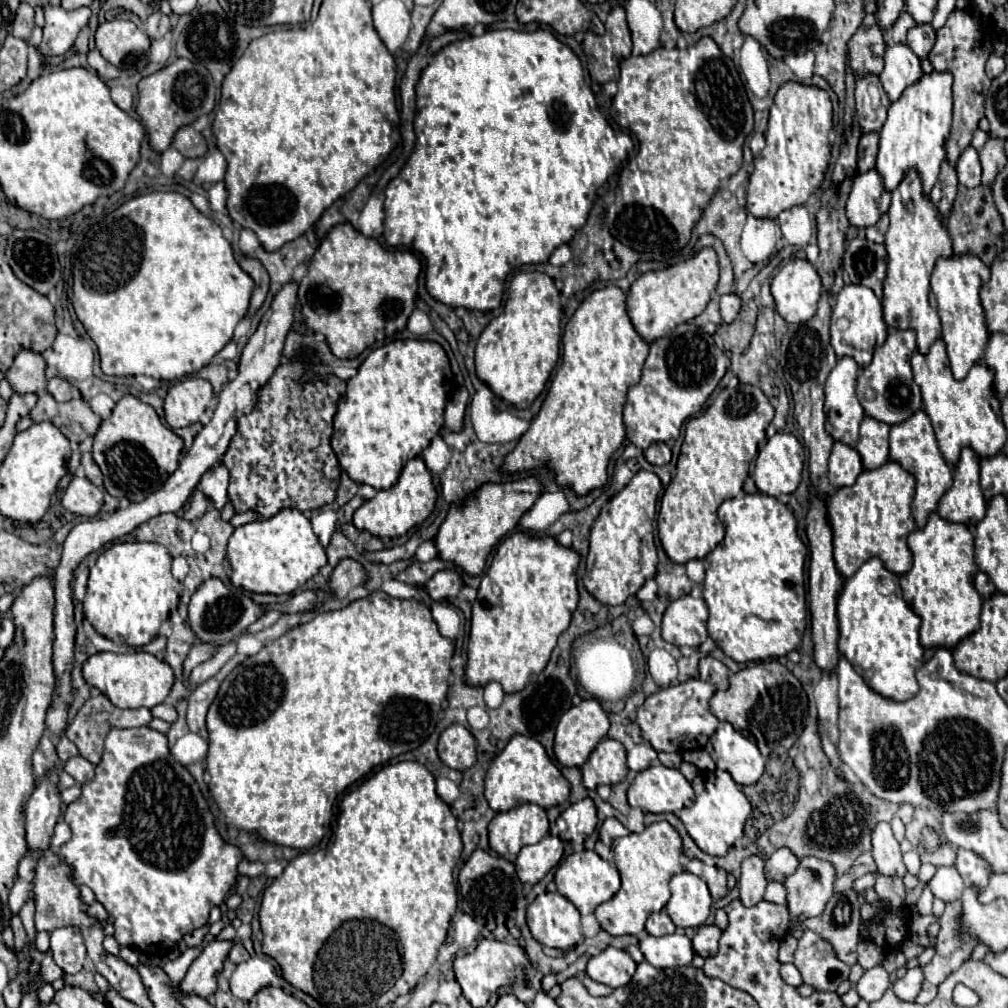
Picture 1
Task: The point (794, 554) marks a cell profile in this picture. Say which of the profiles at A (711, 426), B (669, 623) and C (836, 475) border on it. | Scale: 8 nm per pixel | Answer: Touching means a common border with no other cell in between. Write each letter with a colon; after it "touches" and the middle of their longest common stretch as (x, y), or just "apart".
A: touches (721, 523)
B: touches (707, 613)
C: apart

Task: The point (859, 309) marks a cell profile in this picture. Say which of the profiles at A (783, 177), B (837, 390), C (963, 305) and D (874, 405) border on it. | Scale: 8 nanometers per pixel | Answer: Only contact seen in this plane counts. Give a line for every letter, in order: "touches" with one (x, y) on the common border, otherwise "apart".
A: apart
B: touches (852, 358)
C: apart
D: touches (875, 348)

